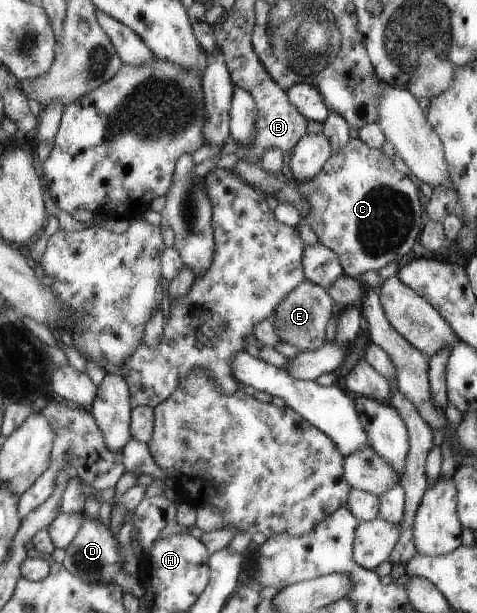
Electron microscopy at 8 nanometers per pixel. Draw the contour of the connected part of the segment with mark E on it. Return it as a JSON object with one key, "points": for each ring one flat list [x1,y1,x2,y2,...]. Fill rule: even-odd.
{"points":[[304,280,277,306,272,324,277,338,300,351,313,351,325,343,325,326,333,314,332,296,321,286]]}

